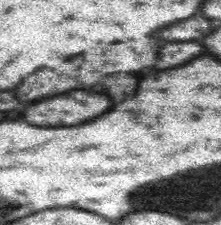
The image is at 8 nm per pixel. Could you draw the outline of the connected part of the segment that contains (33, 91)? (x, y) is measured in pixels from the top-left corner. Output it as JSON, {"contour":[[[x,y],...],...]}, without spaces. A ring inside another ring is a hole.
{"contour":[[[40,69],[36,71],[28,81],[24,81],[20,87],[16,87],[16,97],[22,103],[30,103],[36,99],[52,97],[70,89],[80,89],[78,81],[72,81],[70,77],[62,77],[60,73],[52,69]]]}

